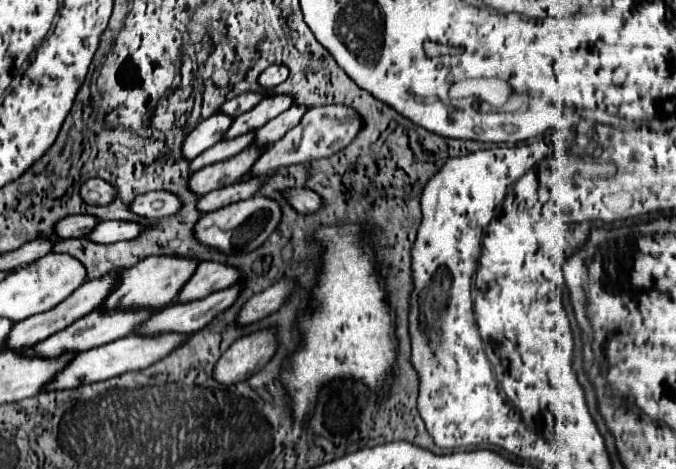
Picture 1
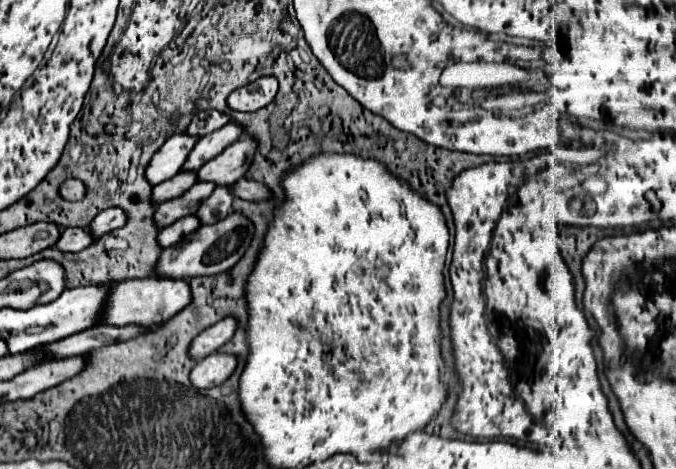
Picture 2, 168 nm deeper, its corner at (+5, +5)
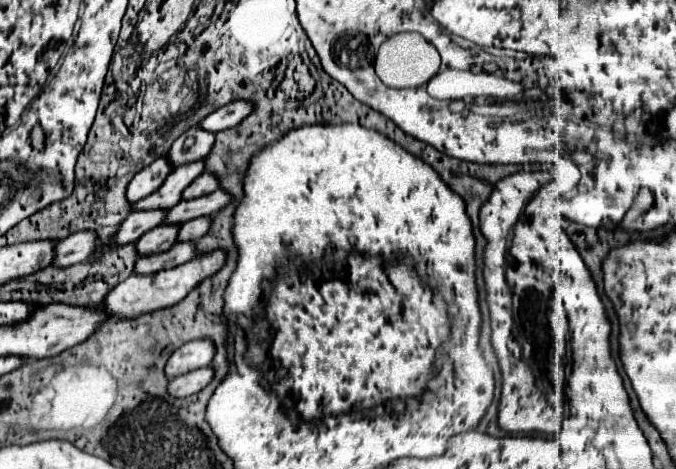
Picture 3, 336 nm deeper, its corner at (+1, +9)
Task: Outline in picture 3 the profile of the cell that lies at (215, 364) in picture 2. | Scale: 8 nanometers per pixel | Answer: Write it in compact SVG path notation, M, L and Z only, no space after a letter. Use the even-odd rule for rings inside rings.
M204 366L204 368L198 368L198 370L192 370L188 374L172 378L168 390L176 398L192 396L192 394L200 392L202 388L206 388L212 382L212 378L214 378L214 366Z

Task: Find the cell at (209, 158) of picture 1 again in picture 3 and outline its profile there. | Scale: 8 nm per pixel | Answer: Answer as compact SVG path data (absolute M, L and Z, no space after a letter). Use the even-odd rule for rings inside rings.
M152 208L152 210L136 210L132 212L120 226L114 242L116 244L126 244L126 240L138 240L142 232L148 232L154 228L154 224L162 224L166 218L168 208Z

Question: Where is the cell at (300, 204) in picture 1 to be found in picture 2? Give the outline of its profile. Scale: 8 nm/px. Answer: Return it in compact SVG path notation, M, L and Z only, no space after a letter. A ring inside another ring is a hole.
M238 180L234 186L232 186L232 196L236 198L242 198L242 200L264 200L270 196L268 188L254 182L254 180Z

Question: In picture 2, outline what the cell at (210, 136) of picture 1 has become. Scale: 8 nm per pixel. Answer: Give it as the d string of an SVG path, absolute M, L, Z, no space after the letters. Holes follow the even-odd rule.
M174 134L172 138L168 138L146 166L146 182L154 186L162 180L170 180L170 176L176 176L196 142L198 140L194 140L194 136L186 134Z

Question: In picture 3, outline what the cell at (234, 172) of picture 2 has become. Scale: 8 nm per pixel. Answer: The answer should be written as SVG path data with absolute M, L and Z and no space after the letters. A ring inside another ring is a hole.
M202 172L182 194L182 198L196 198L196 196L204 196L214 192L216 188L220 188L220 180L218 176L214 176L212 172Z

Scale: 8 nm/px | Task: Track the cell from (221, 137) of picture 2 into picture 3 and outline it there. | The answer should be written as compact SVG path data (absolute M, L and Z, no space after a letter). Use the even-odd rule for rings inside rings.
M204 158L202 160L194 160L194 164L182 164L178 166L174 172L170 172L170 176L166 178L166 182L162 184L162 188L158 188L152 196L146 196L144 200L138 200L138 204L132 206L132 210L142 210L142 208L172 208L174 204L178 204L178 200L182 198L184 188L204 172Z

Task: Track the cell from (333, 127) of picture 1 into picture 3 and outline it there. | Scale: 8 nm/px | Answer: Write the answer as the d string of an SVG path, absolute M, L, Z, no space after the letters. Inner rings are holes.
M214 214L198 216L194 220L184 222L182 232L178 234L178 240L198 240L198 238L202 238L204 234L208 234L208 230L212 226L212 220L214 220Z

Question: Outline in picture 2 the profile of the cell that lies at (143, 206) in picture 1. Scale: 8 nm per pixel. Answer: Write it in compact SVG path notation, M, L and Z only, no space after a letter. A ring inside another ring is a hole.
M108 208L100 212L92 224L86 228L94 240L100 240L106 232L112 232L116 228L122 228L126 224L126 214L120 208Z

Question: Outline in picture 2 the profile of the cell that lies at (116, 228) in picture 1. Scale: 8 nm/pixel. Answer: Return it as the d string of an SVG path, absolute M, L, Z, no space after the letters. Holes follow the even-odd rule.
M66 228L62 230L62 238L58 238L56 248L60 252L80 252L90 244L94 244L94 240L84 228Z

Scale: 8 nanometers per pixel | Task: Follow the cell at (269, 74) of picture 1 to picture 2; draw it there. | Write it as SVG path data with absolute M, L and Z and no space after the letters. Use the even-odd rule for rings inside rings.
M262 76L256 82L234 90L228 96L226 106L232 112L254 112L254 110L266 108L274 100L276 92L278 92L276 78L274 76Z

